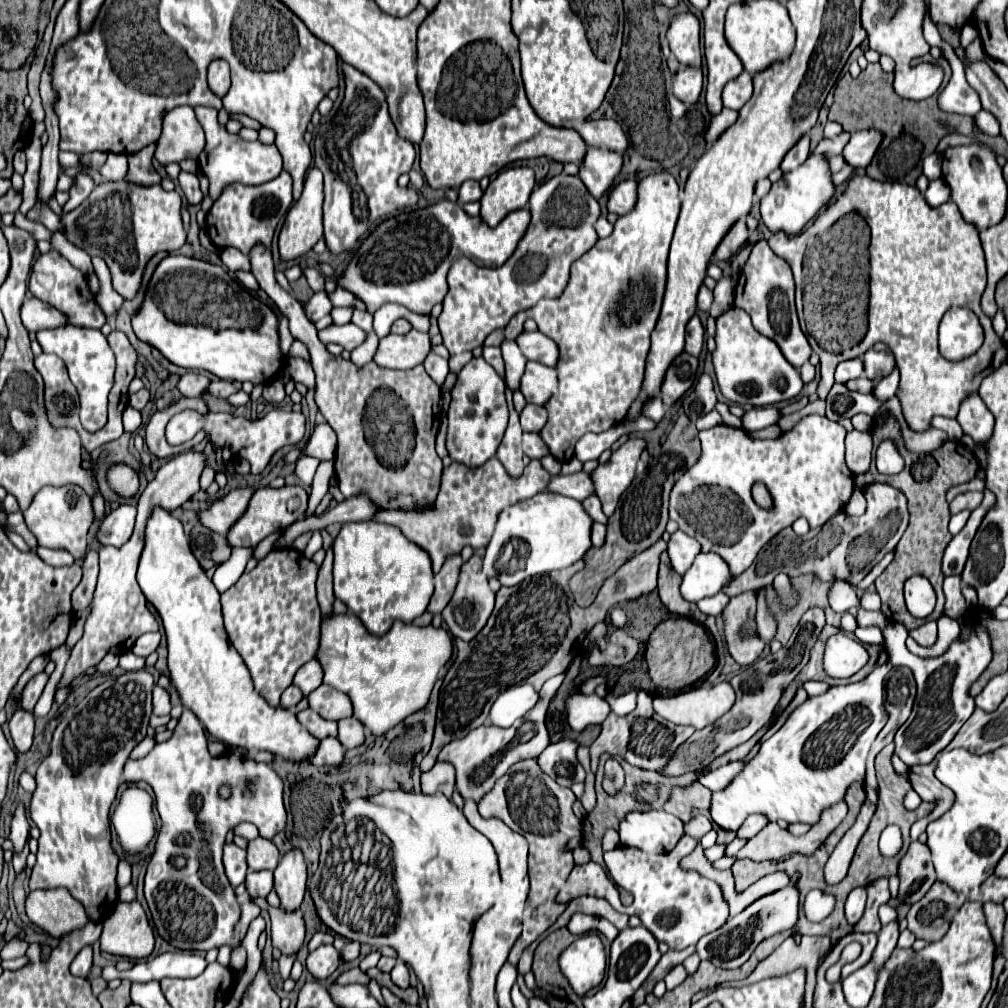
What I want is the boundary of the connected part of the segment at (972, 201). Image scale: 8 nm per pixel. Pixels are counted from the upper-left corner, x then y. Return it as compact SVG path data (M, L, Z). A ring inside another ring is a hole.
M969 144L949 148L943 154L943 178L951 186L951 200L959 206L963 218L977 228L989 228L1003 218L1007 208L1007 184L993 150L987 144Z

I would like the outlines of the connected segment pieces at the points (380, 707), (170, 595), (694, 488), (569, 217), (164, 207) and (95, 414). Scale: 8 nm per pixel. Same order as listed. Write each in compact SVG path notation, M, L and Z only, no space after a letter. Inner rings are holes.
M333 614L321 622L317 660L325 672L323 682L351 698L353 716L375 736L427 706L437 674L451 656L453 638L445 628L395 622L387 634L373 636L355 614Z
M161 508L147 522L137 582L163 620L171 682L183 706L203 722L205 730L227 746L251 752L267 750L289 762L309 762L319 748L319 740L299 724L291 710L269 706L253 690L249 670L225 632L215 584L193 556L181 522Z
M805 416L793 430L781 434L777 440L753 440L745 430L729 428L725 424L701 430L701 458L675 482L671 490L669 516L679 524L679 530L699 540L703 552L719 554L729 564L733 574L745 572L755 560L759 548L763 548L783 528L791 526L797 518L807 518L811 528L819 528L829 520L831 514L849 502L855 480L845 462L845 434L847 430L841 424L823 416ZM757 482L765 484L771 492L775 504L773 508L761 508L753 500L751 488Z
M559 174L547 180L537 190L533 190L529 204L531 204L531 228L527 230L527 236L523 236L523 240L519 242L519 248L515 250L515 256L511 256L507 264L499 268L481 268L467 258L459 258L451 266L447 276L449 292L445 296L443 312L439 316L439 330L443 334L443 344L451 354L459 354L459 352L483 346L485 338L493 330L503 330L515 314L533 308L541 298L561 296L571 276L571 264L597 244L599 236L595 230L595 222L601 216L601 206L587 192L587 186L579 176Z
M127 180L99 182L79 208L63 214L61 222L63 234L71 244L107 262L113 288L125 300L137 296L147 262L161 250L179 250L187 238L181 222L179 192L167 192L161 186L137 186Z
M63 326L55 330L41 330L37 334L37 342L41 344L43 352L57 354L63 358L71 382L79 390L79 416L81 424L87 430L101 430L107 422L107 394L113 386L113 372L115 372L115 356L111 352L111 346L107 338L101 334L101 330L91 328L79 328L79 326Z

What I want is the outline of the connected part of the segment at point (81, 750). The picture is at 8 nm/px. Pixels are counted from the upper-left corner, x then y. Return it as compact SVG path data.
M147 670L125 672L113 680L107 680L93 688L83 700L69 708L55 732L51 742L51 754L37 768L37 788L29 802L29 816L41 830L37 864L33 866L29 888L67 888L69 894L79 900L91 922L103 922L117 906L119 888L115 882L119 856L111 846L111 824L109 808L117 796L123 778L123 766L129 760L131 750L147 736L151 706L151 688L155 680Z

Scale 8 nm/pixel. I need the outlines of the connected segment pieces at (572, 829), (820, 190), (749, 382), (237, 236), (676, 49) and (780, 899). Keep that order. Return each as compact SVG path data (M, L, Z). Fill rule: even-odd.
M535 758L519 760L513 764L507 774L503 774L493 790L489 790L481 802L479 812L483 818L501 818L509 824L511 830L523 834L529 840L529 878L531 878L531 892L525 904L525 918L523 918L523 932L515 942L515 948L509 954L509 962L517 964L521 952L535 942L567 908L565 904L557 904L555 896L559 888L565 884L573 862L573 852L567 850L567 842L581 834L581 820L573 814L571 806L575 802L575 794L571 788L559 786L551 776L547 776Z
M811 154L803 166L793 172L783 174L779 182L771 186L771 192L761 200L761 222L771 232L785 232L787 236L797 236L811 220L825 210L835 198L835 182L825 154Z
M731 308L717 318L717 350L713 352L713 366L721 394L741 406L769 406L783 400L795 398L803 380L799 372L781 356L779 346L755 332L747 312Z
M281 172L275 180L261 186L243 186L233 184L223 190L223 196L215 200L213 208L207 214L207 234L211 236L217 248L239 248L243 254L251 250L257 242L271 244L277 224L285 218L293 204L293 178L289 172Z
M679 14L669 26L667 40L671 46L671 52L679 60L681 66L693 66L701 68L701 26L699 20L691 14Z
M791 882L783 890L771 892L767 896L761 896L753 904L749 904L743 912L733 916L727 924L723 924L723 928L703 936L703 940L699 940L699 944L697 944L697 956L701 960L713 962L715 966L721 966L723 948L745 948L745 950L747 948L755 948L761 940L771 938L777 932L785 932L785 930L793 930L791 936L795 938L795 942L799 942L801 934L795 932L797 920L799 920L799 888L797 888L797 884Z

